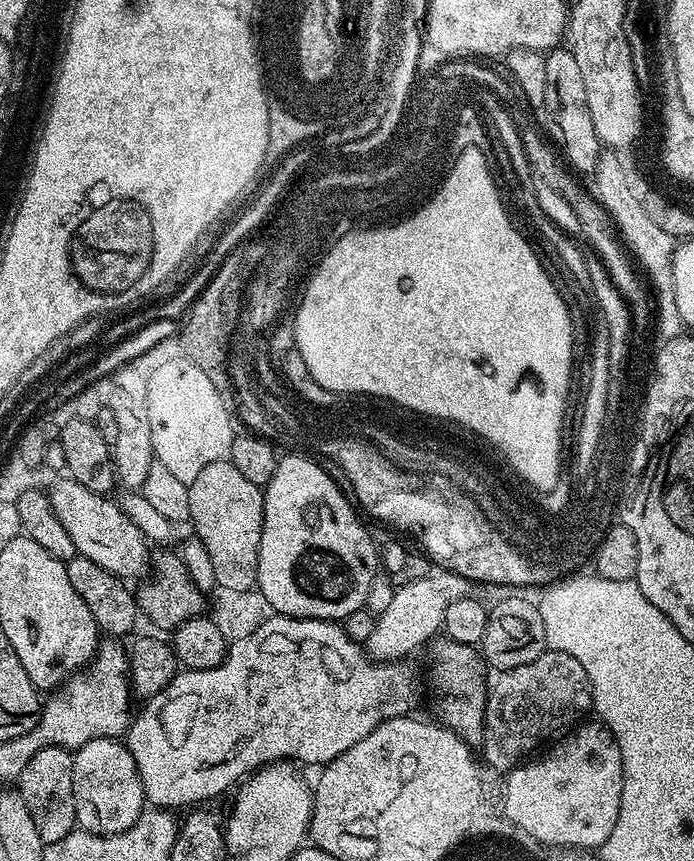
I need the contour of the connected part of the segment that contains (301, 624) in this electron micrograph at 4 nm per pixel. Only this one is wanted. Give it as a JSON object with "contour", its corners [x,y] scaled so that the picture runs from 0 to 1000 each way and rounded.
{"contour":[[[402,713],[392,714],[386,721],[378,724],[378,727],[372,728],[372,732],[366,736],[360,736],[359,740],[349,741],[347,743],[336,743],[330,747],[329,758],[323,761],[323,767],[314,774],[307,776],[298,776],[297,778],[285,778],[278,776],[275,778],[259,778],[255,779],[252,787],[238,797],[226,808],[220,808],[218,813],[212,814],[207,823],[195,828],[193,835],[184,843],[182,851],[182,863],[187,876],[193,880],[193,890],[199,890],[199,899],[205,904],[205,913],[207,914],[207,928],[215,935],[226,938],[239,938],[244,941],[255,941],[254,938],[269,940],[272,936],[288,936],[293,929],[305,929],[310,925],[317,925],[323,919],[339,916],[341,912],[347,909],[359,899],[369,895],[372,892],[380,891],[383,887],[393,885],[409,885],[419,880],[422,884],[434,885],[439,883],[444,887],[457,887],[457,890],[465,890],[474,887],[481,880],[487,880],[487,876],[493,876],[499,871],[504,871],[504,866],[510,866],[510,862],[522,862],[522,857],[527,857],[527,852],[533,852],[533,848],[543,846],[550,839],[556,839],[562,834],[569,832],[586,832],[595,826],[594,821],[598,820],[605,813],[605,785],[598,780],[597,777],[588,772],[588,769],[543,769],[530,761],[529,756],[514,744],[506,743],[501,740],[501,733],[497,732],[494,724],[490,722],[474,722],[471,720],[437,720],[428,715],[405,715]]]}

